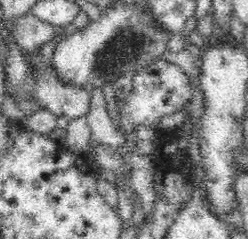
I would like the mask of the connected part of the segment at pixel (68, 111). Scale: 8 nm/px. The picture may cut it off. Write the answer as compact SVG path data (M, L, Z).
M56 41L45 42L37 52L26 52L31 61L33 79L35 79L33 99L55 117L65 117L70 121L89 114L89 101L92 99L92 94L88 89L71 82L66 84L58 76L53 65L57 43Z

